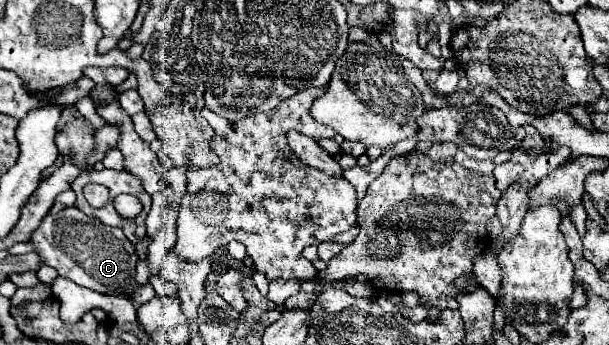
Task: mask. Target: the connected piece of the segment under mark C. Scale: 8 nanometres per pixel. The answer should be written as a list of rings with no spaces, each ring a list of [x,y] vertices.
[[[76,207],[64,209],[56,215],[46,215],[40,227],[30,235],[28,243],[34,245],[34,253],[38,253],[44,265],[54,267],[60,277],[66,277],[86,289],[106,295],[116,295],[118,291],[132,295],[134,287],[140,287],[134,281],[138,255],[122,229],[106,227],[100,221],[80,213]]]

